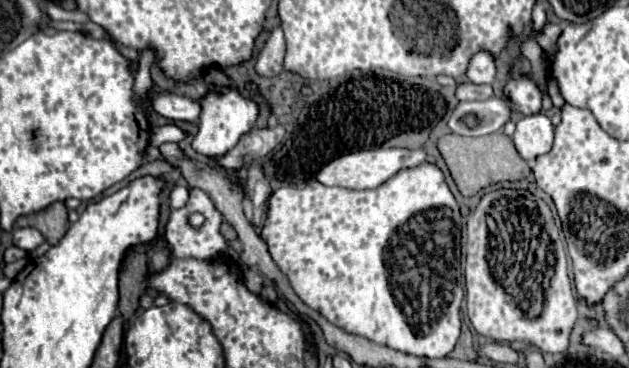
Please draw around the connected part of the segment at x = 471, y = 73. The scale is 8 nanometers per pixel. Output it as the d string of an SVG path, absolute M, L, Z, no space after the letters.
M480 49L472 57L472 61L468 63L466 75L468 75L468 79L472 83L488 83L488 85L492 85L494 79L496 79L496 63L494 63L492 53Z

